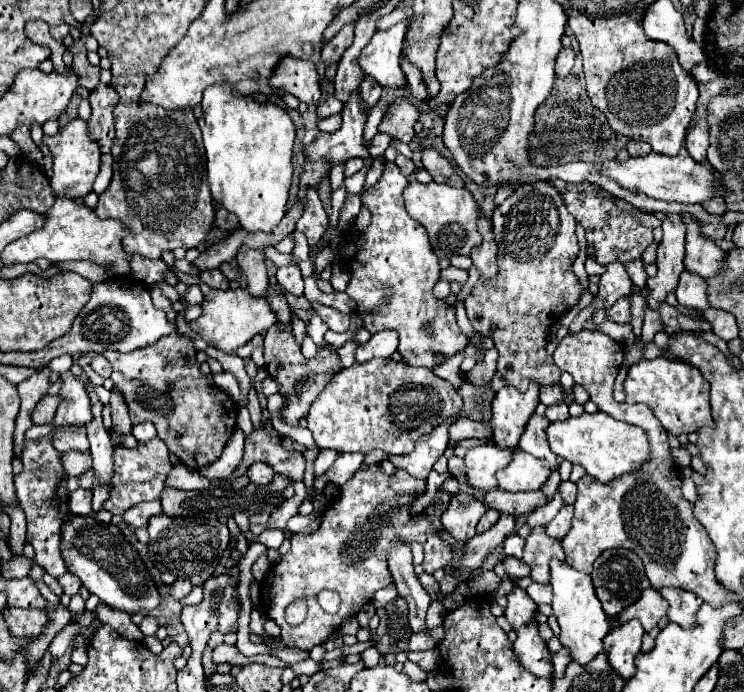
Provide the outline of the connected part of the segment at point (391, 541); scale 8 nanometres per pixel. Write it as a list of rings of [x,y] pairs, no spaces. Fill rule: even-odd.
[[[375,466],[367,472],[357,470],[357,474],[339,488],[339,496],[323,512],[321,526],[307,536],[293,534],[291,552],[285,554],[261,582],[263,608],[281,628],[281,638],[289,648],[309,652],[313,646],[323,644],[329,636],[339,632],[345,618],[357,616],[377,590],[391,586],[393,576],[387,568],[387,550],[401,544],[423,544],[423,568],[427,574],[433,574],[437,568],[445,568],[453,560],[453,548],[441,540],[427,514],[411,514],[413,500],[425,492],[425,488],[427,480],[409,476],[405,470],[397,470],[393,476],[383,476],[375,470]],[[323,588],[339,592],[341,608],[337,616],[330,615],[317,604],[317,594]],[[295,600],[303,600],[307,604],[307,618],[299,626],[289,626],[285,622],[285,606]]]

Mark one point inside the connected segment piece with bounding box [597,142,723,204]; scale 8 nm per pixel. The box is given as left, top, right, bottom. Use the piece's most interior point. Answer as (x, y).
(679, 178)

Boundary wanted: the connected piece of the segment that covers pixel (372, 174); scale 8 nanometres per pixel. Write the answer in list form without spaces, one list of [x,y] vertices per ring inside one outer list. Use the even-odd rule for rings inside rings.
[[[375,162],[375,164],[371,166],[371,170],[367,172],[367,178],[365,178],[365,184],[363,184],[363,190],[361,190],[361,192],[365,192],[371,184],[377,184],[379,178],[381,178],[381,172],[383,172],[383,164],[381,164],[381,162]]]

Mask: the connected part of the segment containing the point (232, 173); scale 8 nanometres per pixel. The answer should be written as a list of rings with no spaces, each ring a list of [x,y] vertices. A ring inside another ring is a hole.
[[[209,86],[203,92],[203,116],[199,118],[199,126],[203,132],[203,144],[207,154],[207,180],[213,202],[223,206],[227,212],[237,214],[239,224],[247,232],[271,232],[281,218],[285,216],[285,204],[291,188],[293,176],[293,140],[295,126],[285,110],[275,104],[259,104],[249,96],[233,96],[231,88]]]

